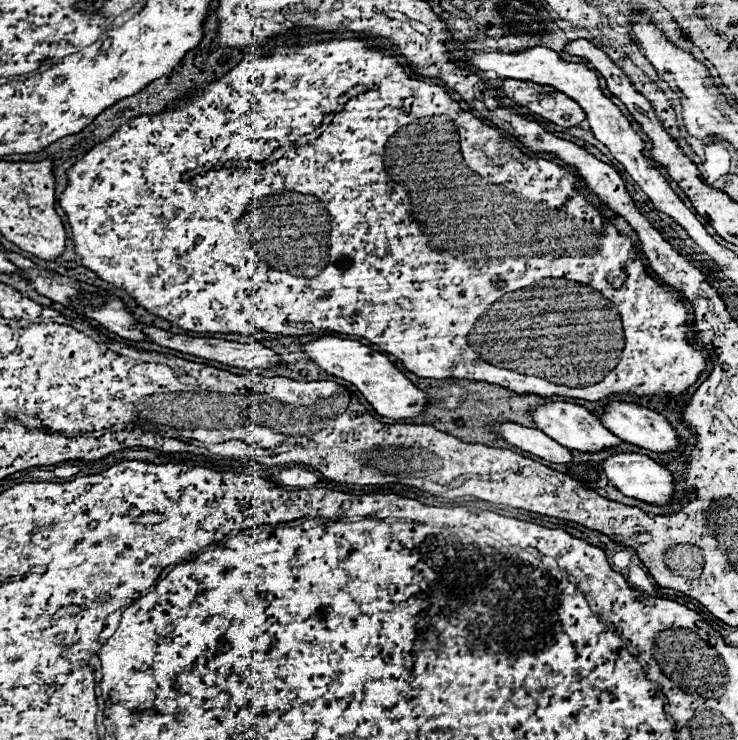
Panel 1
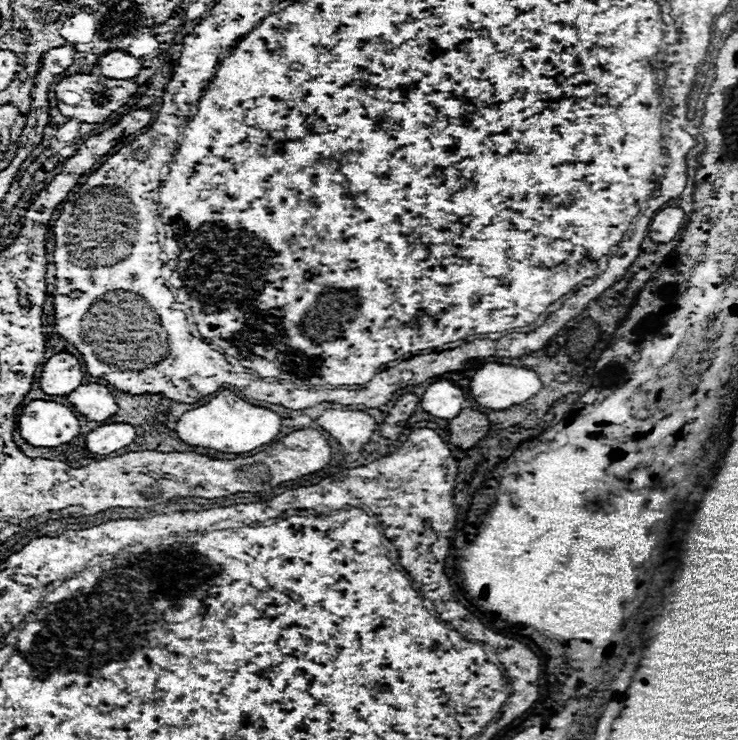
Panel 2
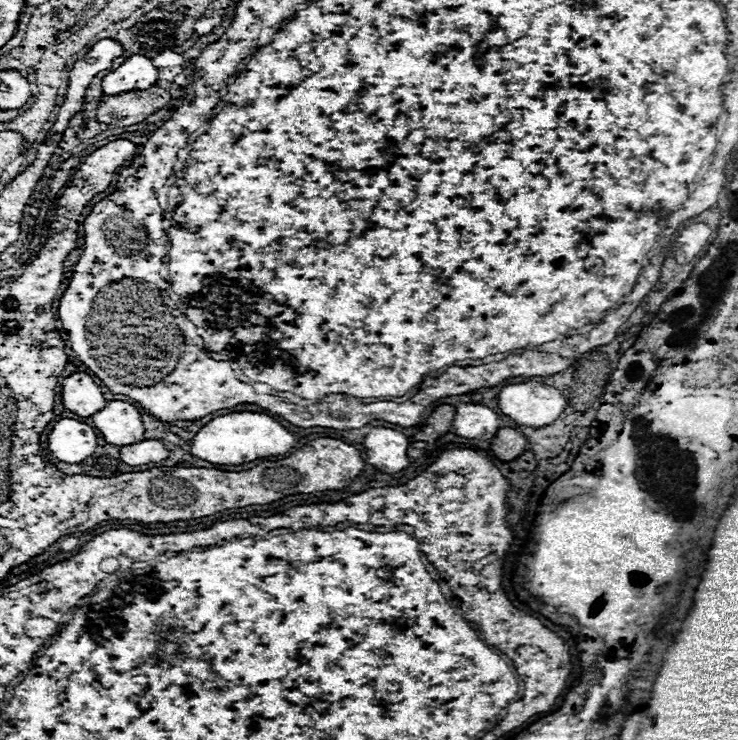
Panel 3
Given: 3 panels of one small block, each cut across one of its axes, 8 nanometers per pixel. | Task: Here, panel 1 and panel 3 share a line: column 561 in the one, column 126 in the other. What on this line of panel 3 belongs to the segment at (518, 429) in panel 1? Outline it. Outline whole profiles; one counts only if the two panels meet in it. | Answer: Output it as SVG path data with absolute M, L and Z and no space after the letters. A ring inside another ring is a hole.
M142 440L138 444L120 446L120 460L130 466L160 462L160 460L166 460L168 456L170 452L160 440Z

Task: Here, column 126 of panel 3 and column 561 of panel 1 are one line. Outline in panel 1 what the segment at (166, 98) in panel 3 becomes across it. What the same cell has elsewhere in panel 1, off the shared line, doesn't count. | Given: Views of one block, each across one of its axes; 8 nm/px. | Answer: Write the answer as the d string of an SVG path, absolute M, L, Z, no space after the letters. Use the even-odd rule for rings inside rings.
M504 80L502 90L520 106L530 108L534 114L540 114L558 126L570 128L586 120L586 112L580 104L570 96L556 92L556 88L540 88L540 84L528 84L524 80Z

